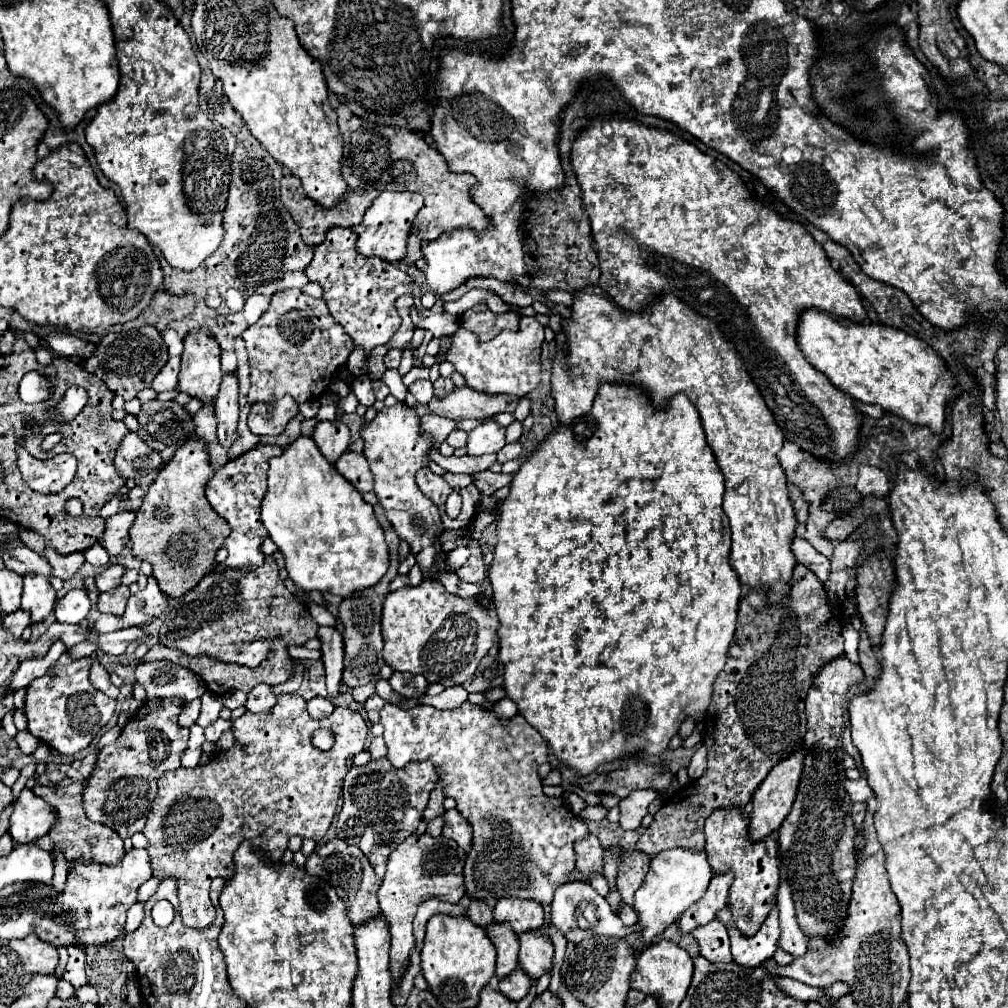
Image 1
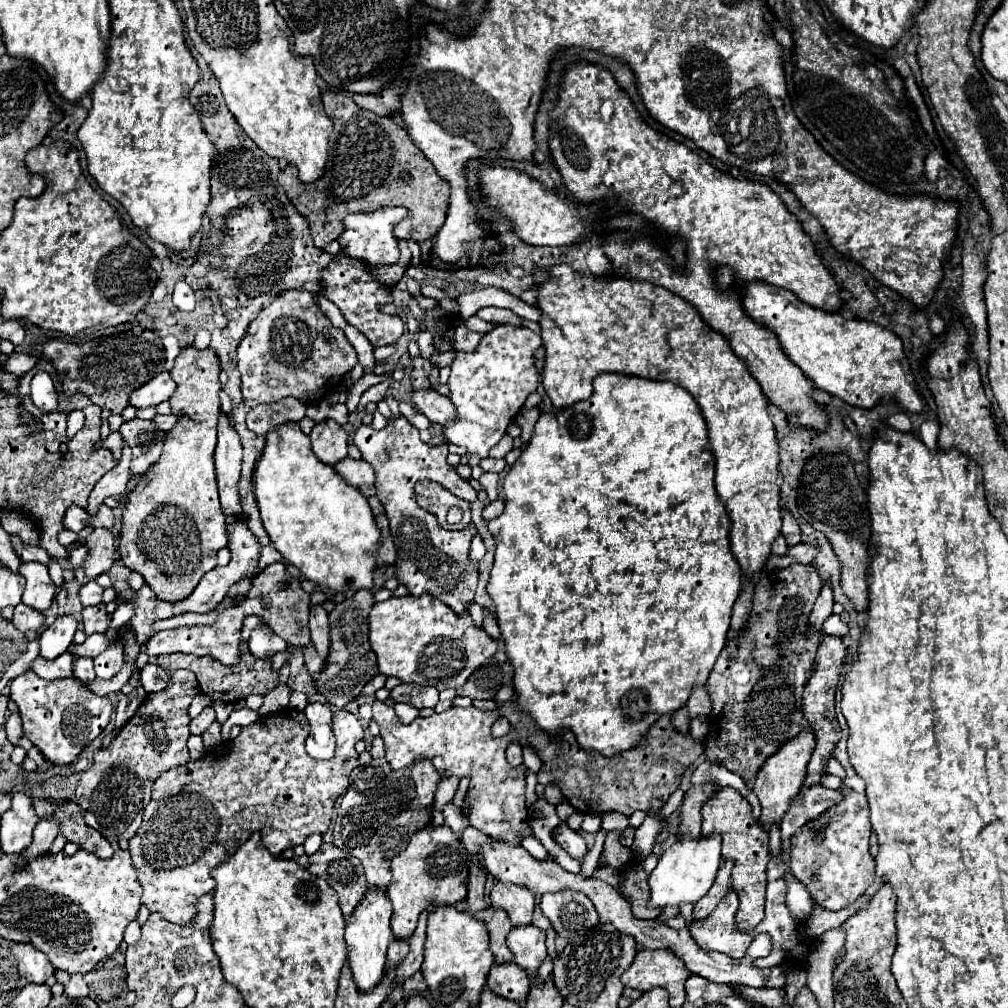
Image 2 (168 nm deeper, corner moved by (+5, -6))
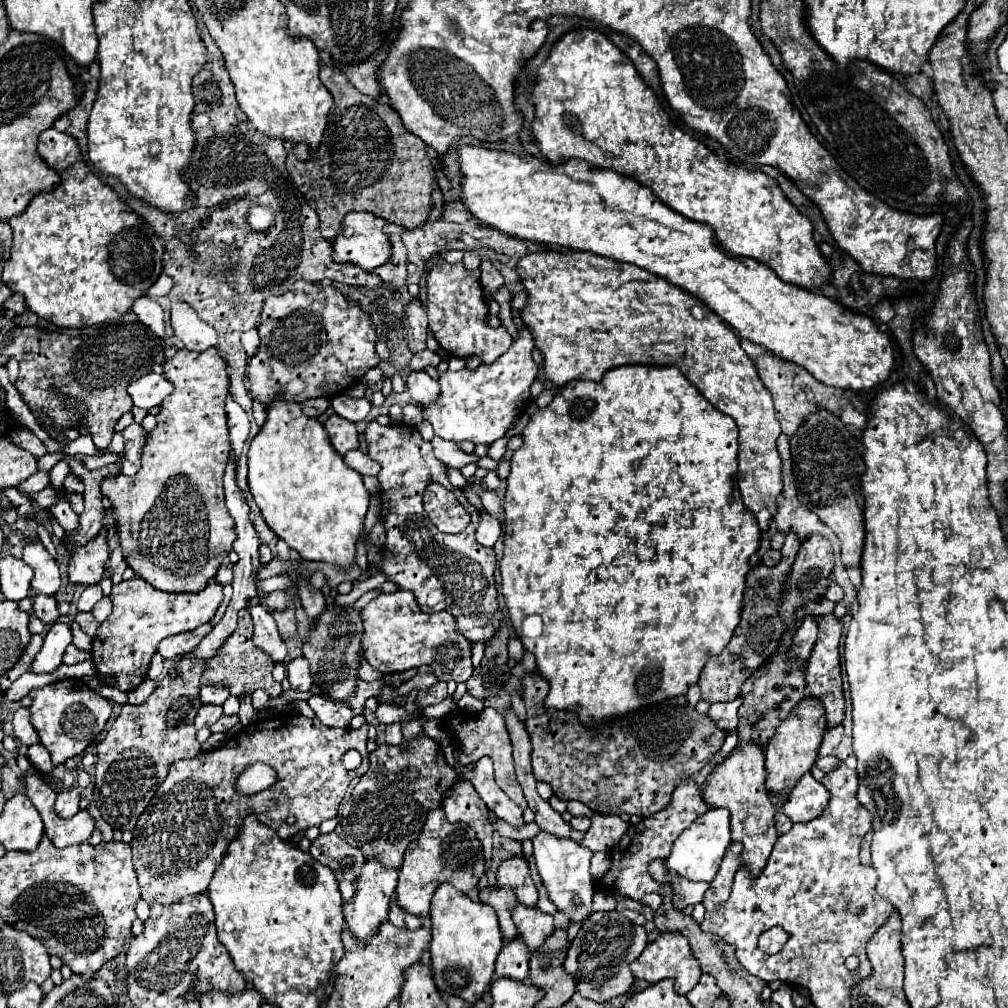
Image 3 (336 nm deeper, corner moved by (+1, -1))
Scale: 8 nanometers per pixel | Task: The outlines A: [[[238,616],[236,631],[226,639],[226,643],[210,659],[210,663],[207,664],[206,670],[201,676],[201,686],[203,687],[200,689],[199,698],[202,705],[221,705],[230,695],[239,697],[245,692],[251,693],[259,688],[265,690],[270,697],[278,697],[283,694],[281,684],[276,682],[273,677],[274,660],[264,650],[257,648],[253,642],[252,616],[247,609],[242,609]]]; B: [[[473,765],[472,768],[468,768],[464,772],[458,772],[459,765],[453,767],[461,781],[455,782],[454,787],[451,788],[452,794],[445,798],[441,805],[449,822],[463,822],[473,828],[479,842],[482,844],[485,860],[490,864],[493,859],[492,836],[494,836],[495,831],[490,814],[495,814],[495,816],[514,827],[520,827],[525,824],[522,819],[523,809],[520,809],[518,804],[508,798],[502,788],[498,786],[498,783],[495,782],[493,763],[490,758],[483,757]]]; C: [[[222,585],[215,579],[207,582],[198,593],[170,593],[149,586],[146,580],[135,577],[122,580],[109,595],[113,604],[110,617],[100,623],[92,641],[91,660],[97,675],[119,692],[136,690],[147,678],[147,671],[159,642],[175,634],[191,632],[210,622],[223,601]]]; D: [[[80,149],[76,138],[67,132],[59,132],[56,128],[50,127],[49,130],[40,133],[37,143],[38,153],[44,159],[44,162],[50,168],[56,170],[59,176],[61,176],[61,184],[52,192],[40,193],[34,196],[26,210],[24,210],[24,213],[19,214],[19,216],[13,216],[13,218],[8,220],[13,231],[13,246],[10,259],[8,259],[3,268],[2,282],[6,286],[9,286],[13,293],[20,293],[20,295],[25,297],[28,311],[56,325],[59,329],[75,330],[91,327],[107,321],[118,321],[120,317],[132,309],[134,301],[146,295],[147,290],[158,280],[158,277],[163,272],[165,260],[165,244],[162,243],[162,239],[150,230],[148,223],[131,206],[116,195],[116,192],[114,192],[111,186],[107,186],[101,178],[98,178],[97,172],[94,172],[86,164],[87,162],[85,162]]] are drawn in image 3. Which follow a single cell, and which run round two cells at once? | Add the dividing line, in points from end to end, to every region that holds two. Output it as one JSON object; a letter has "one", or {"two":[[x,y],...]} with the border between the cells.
{"A":{"two":[[203,687],[209,684],[222,684],[230,694]]},"B":{"two":[[461,781],[466,780],[473,786],[478,796],[491,812]]},"C":"one","D":"one"}

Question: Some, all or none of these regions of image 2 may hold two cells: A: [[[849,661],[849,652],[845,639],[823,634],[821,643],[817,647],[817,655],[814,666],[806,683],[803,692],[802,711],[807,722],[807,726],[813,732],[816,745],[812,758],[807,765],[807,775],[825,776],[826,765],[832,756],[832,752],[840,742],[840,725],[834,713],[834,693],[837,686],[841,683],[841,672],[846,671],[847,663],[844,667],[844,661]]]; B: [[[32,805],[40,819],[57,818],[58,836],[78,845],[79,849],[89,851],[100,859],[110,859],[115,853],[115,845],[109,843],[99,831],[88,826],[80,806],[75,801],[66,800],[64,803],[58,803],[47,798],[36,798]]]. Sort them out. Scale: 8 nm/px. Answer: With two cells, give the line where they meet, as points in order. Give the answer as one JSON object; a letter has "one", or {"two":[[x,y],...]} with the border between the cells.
{"A":"one","B":"one"}

